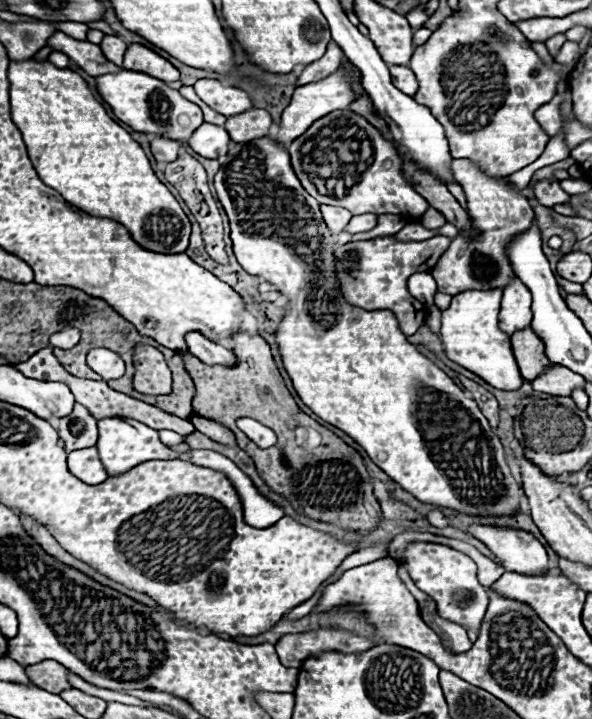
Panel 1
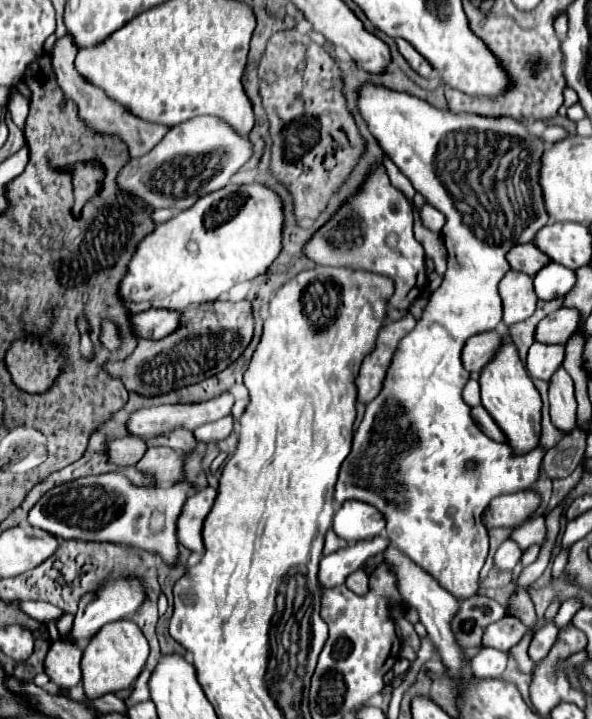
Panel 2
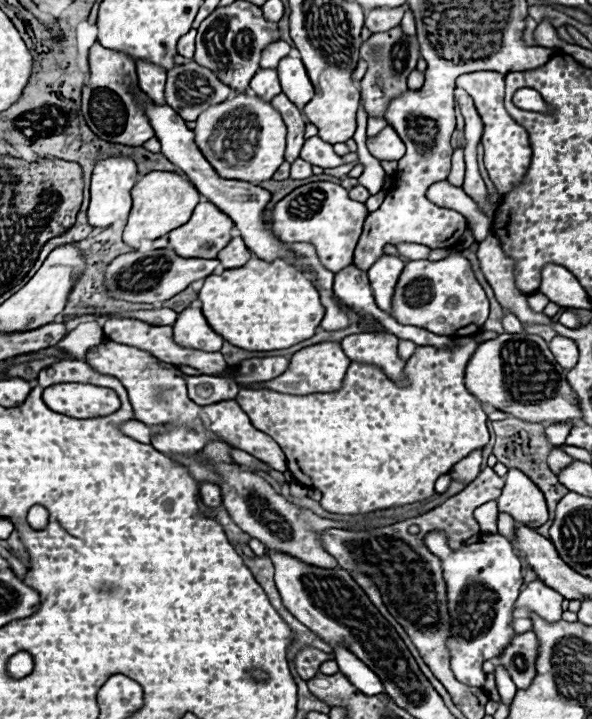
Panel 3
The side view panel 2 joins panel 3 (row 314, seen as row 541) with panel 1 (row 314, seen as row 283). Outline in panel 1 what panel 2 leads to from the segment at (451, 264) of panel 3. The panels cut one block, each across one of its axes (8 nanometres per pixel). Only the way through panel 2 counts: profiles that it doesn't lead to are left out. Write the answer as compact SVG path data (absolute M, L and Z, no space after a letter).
M466 290L452 298L450 308L442 312L440 338L446 348L446 356L474 372L490 386L498 390L518 390L526 380L520 376L516 366L510 336L506 336L498 326L502 290Z

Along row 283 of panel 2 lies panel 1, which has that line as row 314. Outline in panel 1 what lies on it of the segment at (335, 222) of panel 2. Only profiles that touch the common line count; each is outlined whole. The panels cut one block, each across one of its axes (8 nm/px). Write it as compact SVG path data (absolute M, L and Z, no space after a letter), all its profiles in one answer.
M384 236L352 242L352 246L348 244L336 246L334 264L342 296L346 302L350 302L350 306L358 306L364 310L392 310L394 316L398 318L400 332L410 336L424 324L426 306L414 300L414 296L410 296L406 280L414 272L432 270L448 246L450 246L448 236L434 236L422 242L398 242L392 236Z

